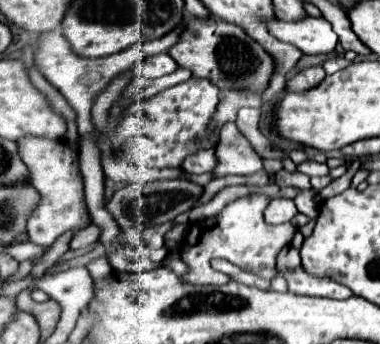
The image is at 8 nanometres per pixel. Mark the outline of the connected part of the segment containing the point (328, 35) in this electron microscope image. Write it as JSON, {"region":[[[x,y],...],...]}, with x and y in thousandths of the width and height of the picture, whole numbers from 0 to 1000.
{"region":[[[803,49],[787,61],[713,55],[703,90],[734,119],[776,131],[803,160],[871,154],[892,119],[855,49]]]}

